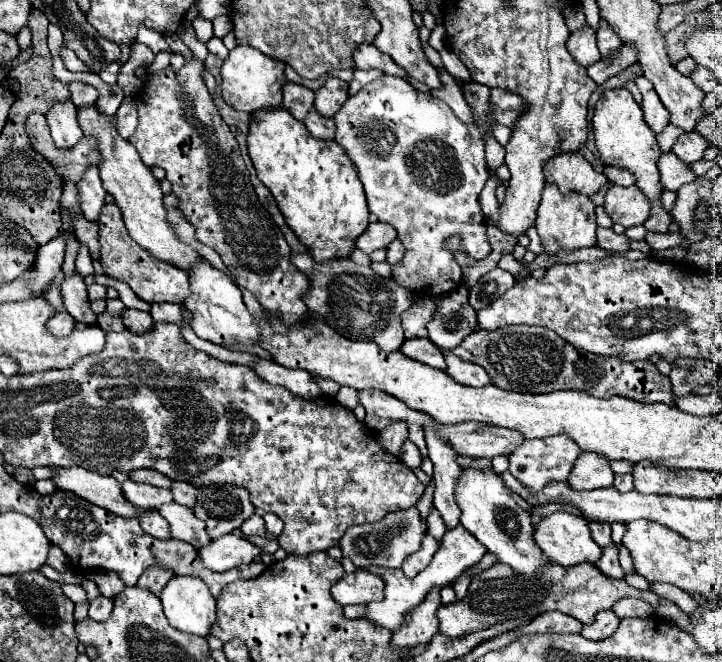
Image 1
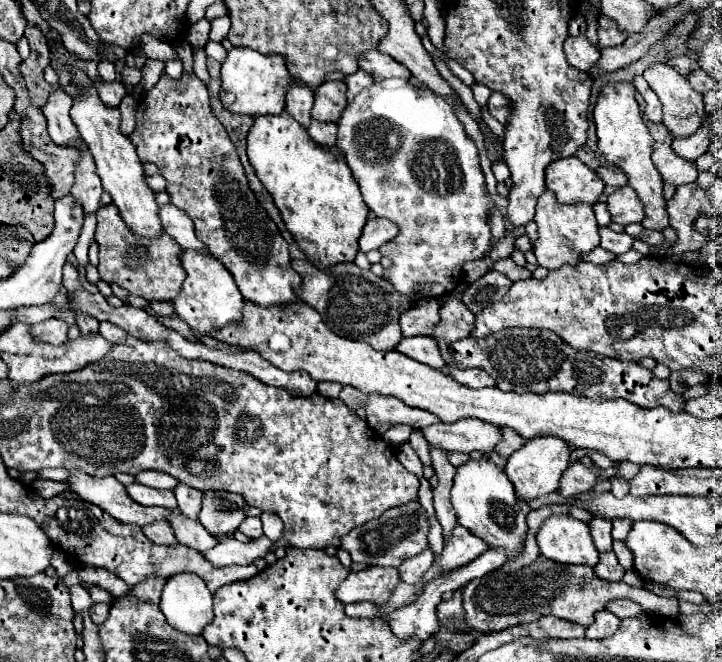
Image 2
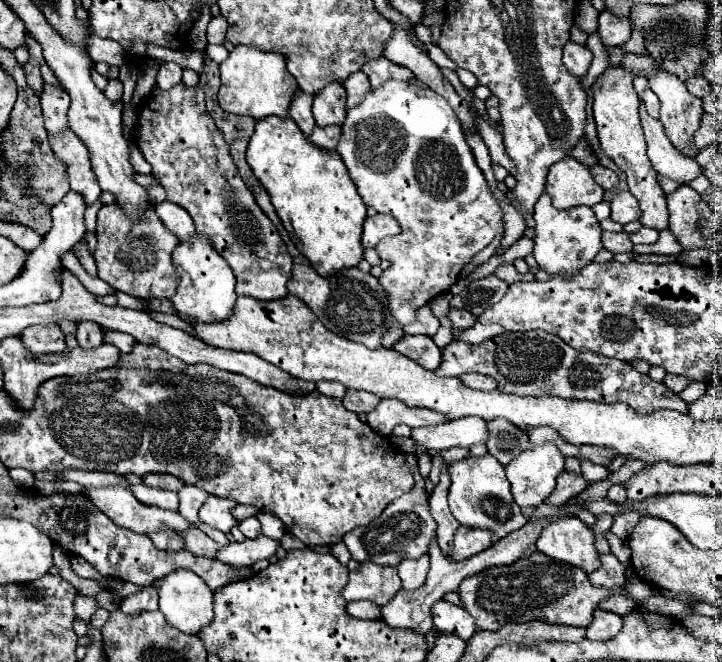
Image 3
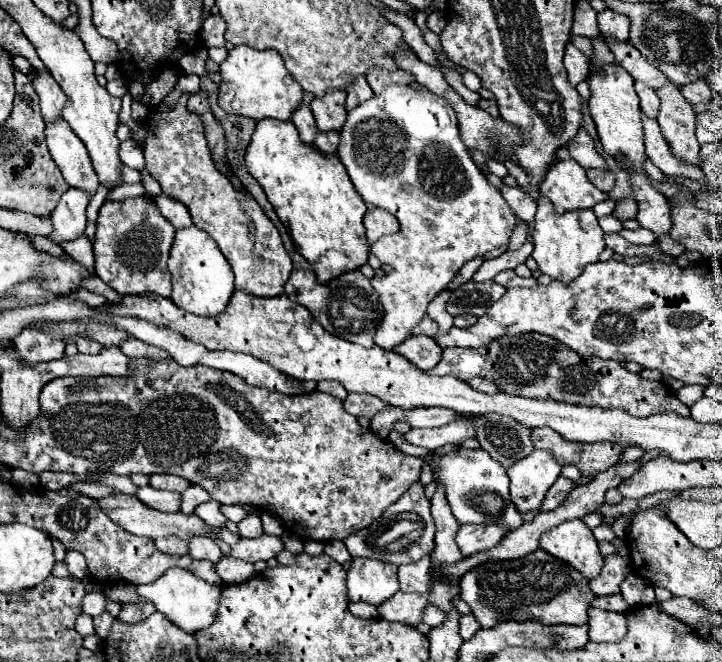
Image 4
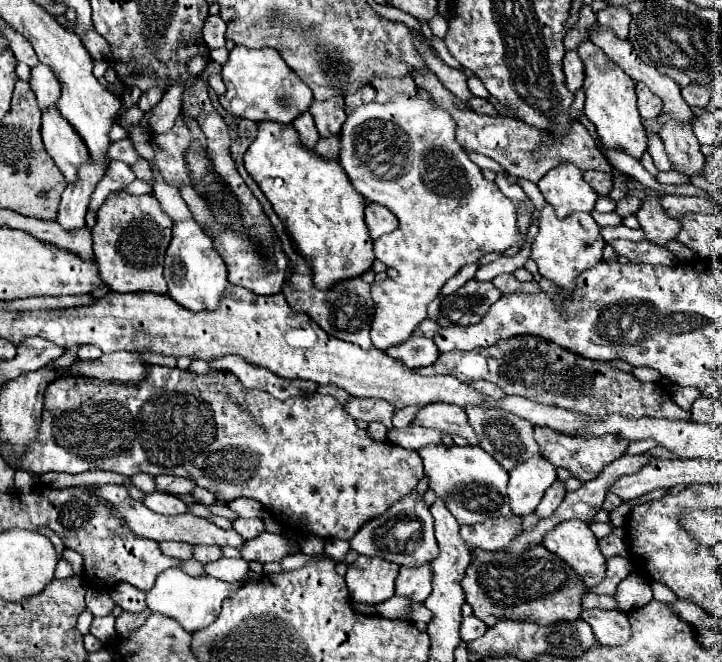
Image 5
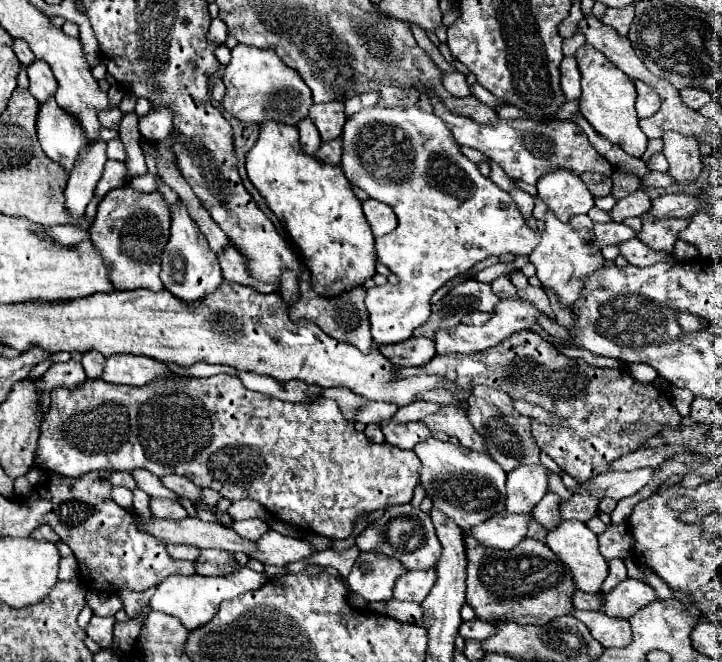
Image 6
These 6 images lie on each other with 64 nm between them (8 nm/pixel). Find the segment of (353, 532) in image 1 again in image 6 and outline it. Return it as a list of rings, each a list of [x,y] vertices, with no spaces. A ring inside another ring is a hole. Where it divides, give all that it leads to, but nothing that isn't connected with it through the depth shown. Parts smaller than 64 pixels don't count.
[[[412,502],[388,508],[378,520],[374,520],[358,534],[356,546],[360,552],[378,552],[388,558],[396,558],[408,570],[434,568],[434,564],[442,554],[440,542],[436,540],[436,534],[434,534],[434,524],[430,514],[426,514],[420,506],[414,506]]]

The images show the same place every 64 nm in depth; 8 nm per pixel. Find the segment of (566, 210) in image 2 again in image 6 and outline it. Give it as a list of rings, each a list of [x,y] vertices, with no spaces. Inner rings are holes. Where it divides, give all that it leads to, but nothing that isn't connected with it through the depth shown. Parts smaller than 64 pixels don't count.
[[[546,212],[544,216],[544,230],[540,234],[540,244],[532,250],[530,262],[536,266],[536,276],[544,286],[550,286],[564,306],[570,306],[578,300],[578,292],[582,288],[582,278],[594,272],[604,264],[604,256],[596,242],[592,240],[594,222],[590,216],[580,214],[572,216],[568,222],[560,222],[554,212]]]

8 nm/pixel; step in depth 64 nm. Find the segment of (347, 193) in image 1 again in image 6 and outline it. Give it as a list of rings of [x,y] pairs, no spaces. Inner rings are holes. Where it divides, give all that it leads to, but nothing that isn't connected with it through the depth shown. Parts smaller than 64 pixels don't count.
[[[264,122],[260,126],[260,136],[252,150],[246,156],[246,172],[258,192],[266,198],[270,210],[280,218],[284,228],[288,230],[292,242],[300,250],[300,256],[308,270],[312,272],[312,288],[320,296],[336,296],[352,286],[364,284],[364,280],[372,278],[376,266],[374,252],[374,236],[370,226],[362,214],[362,202],[354,194],[348,178],[344,176],[340,166],[324,164],[314,156],[308,156],[298,142],[298,128],[286,126],[280,122]]]

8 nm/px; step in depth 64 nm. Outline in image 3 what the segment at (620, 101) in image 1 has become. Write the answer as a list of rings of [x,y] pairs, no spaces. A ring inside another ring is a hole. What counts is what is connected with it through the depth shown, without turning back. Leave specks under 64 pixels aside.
[[[608,68],[596,82],[594,82],[594,120],[598,126],[598,140],[602,152],[628,176],[628,190],[636,196],[642,208],[642,226],[664,230],[668,228],[668,208],[666,208],[666,194],[658,184],[658,174],[650,164],[646,154],[646,140],[644,130],[638,116],[638,94],[632,86],[632,76],[622,68]]]

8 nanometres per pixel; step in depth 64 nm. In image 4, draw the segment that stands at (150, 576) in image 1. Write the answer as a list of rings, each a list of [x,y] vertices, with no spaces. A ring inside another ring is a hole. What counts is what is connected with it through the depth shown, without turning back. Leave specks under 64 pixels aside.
[[[138,598],[138,602],[132,602],[132,604],[124,604],[122,610],[120,610],[120,620],[126,620],[126,622],[138,622],[138,620],[144,620],[148,618],[152,612],[156,612],[154,604],[150,600],[144,600],[144,598]]]

